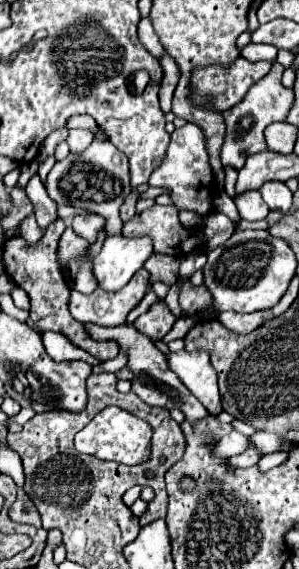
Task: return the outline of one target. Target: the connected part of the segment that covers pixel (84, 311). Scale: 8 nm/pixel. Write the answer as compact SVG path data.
M142 268L122 292L102 292L100 288L94 294L84 296L76 290L70 292L68 308L78 322L94 322L98 326L122 326L126 316L138 306L144 294L150 288L150 272Z

